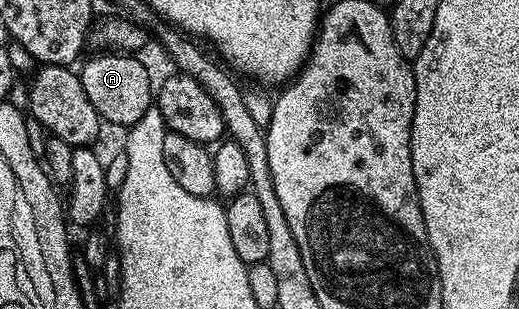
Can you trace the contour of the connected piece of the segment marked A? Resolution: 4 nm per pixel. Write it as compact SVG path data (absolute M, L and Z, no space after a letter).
M101 53L97 59L91 59L81 70L83 88L93 101L100 120L104 124L116 123L122 129L129 129L146 111L153 106L153 83L145 64L131 53Z

